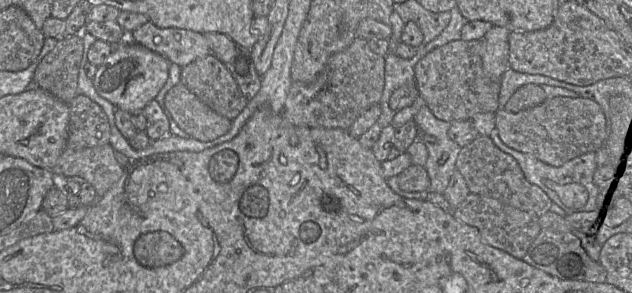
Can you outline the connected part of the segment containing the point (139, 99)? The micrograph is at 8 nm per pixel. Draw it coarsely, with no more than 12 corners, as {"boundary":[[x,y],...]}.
{"boundary":[[115,45],[98,66],[96,92],[117,109],[142,111],[166,83],[162,55]]}

